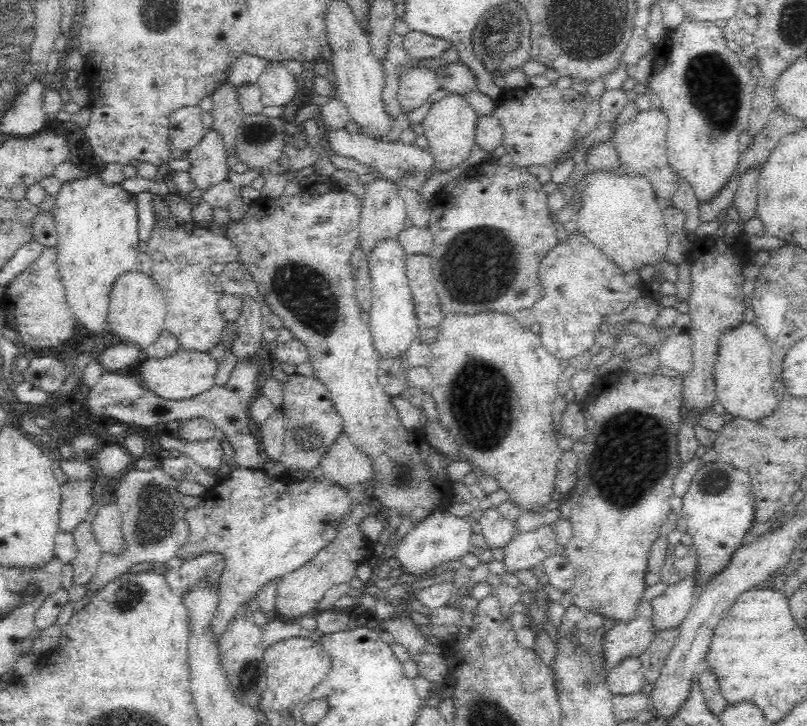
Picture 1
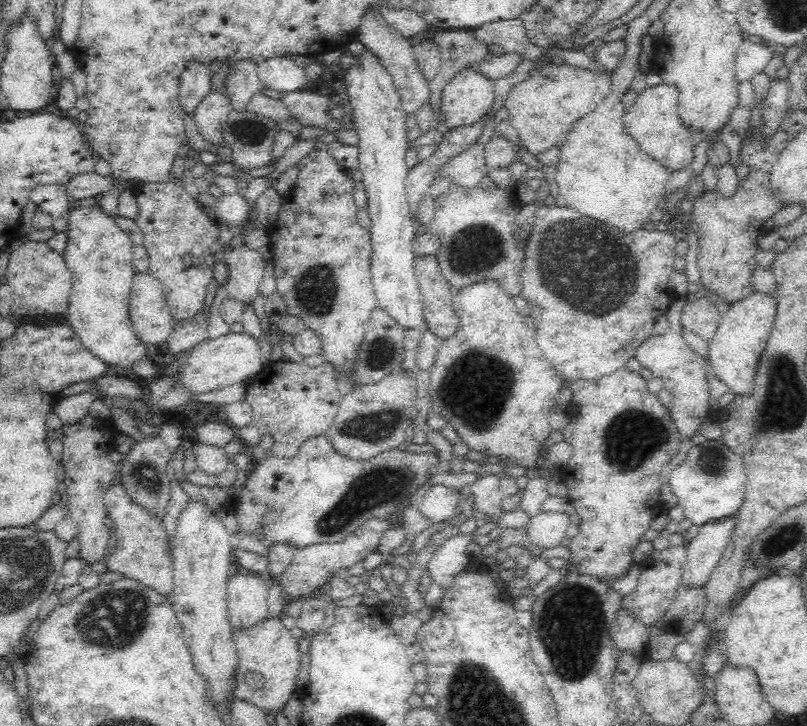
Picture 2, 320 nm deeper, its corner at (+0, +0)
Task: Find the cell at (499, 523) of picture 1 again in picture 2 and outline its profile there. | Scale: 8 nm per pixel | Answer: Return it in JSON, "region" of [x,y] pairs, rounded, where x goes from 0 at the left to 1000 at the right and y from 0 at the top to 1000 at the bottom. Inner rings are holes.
{"region":[[[602,652],[590,658],[591,661],[580,669],[587,686],[589,700],[601,705],[610,723],[623,708],[622,687],[626,685],[620,674],[620,658],[615,652]]]}

